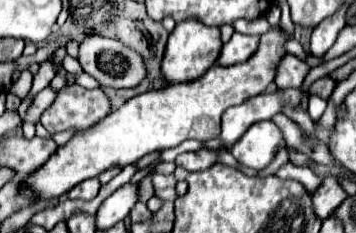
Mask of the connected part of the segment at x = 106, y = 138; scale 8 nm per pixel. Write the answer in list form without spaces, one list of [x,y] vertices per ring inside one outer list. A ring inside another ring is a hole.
[[[271,27],[271,31],[261,35],[259,49],[249,61],[229,67],[213,65],[195,81],[171,83],[165,89],[149,91],[129,99],[121,109],[109,113],[91,129],[73,135],[67,145],[59,147],[57,153],[25,181],[25,189],[31,193],[35,191],[39,199],[61,197],[77,183],[97,177],[109,167],[131,165],[147,153],[175,147],[185,139],[207,141],[219,137],[221,115],[225,109],[263,93],[267,85],[273,83],[275,65],[285,55],[283,41],[287,41],[287,35],[279,27]]]

